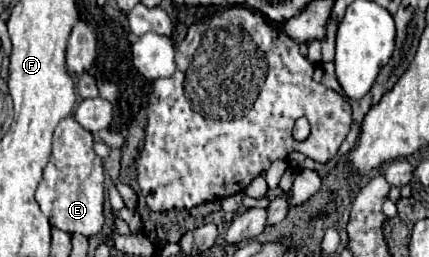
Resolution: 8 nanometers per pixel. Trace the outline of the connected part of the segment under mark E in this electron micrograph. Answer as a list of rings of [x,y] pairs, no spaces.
[[[73,116],[59,122],[53,136],[53,154],[43,172],[43,180],[37,188],[37,202],[41,212],[49,218],[51,226],[69,232],[95,236],[103,228],[103,164],[93,150],[91,132],[83,130]]]

